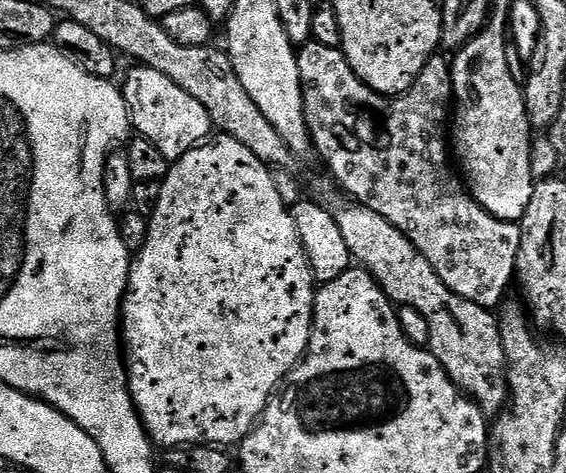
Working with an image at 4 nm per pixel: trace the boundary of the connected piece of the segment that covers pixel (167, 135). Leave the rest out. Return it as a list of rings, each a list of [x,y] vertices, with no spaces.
[[[141,64],[132,68],[136,69],[129,71],[128,78],[122,84],[122,92],[132,128],[139,136],[150,139],[150,143],[154,143],[154,147],[158,147],[170,163],[209,140],[208,132],[213,132],[214,126],[210,115],[206,115],[206,107],[202,107],[198,99],[186,95],[186,91],[182,91],[178,83],[166,79],[162,71],[154,71]]]

